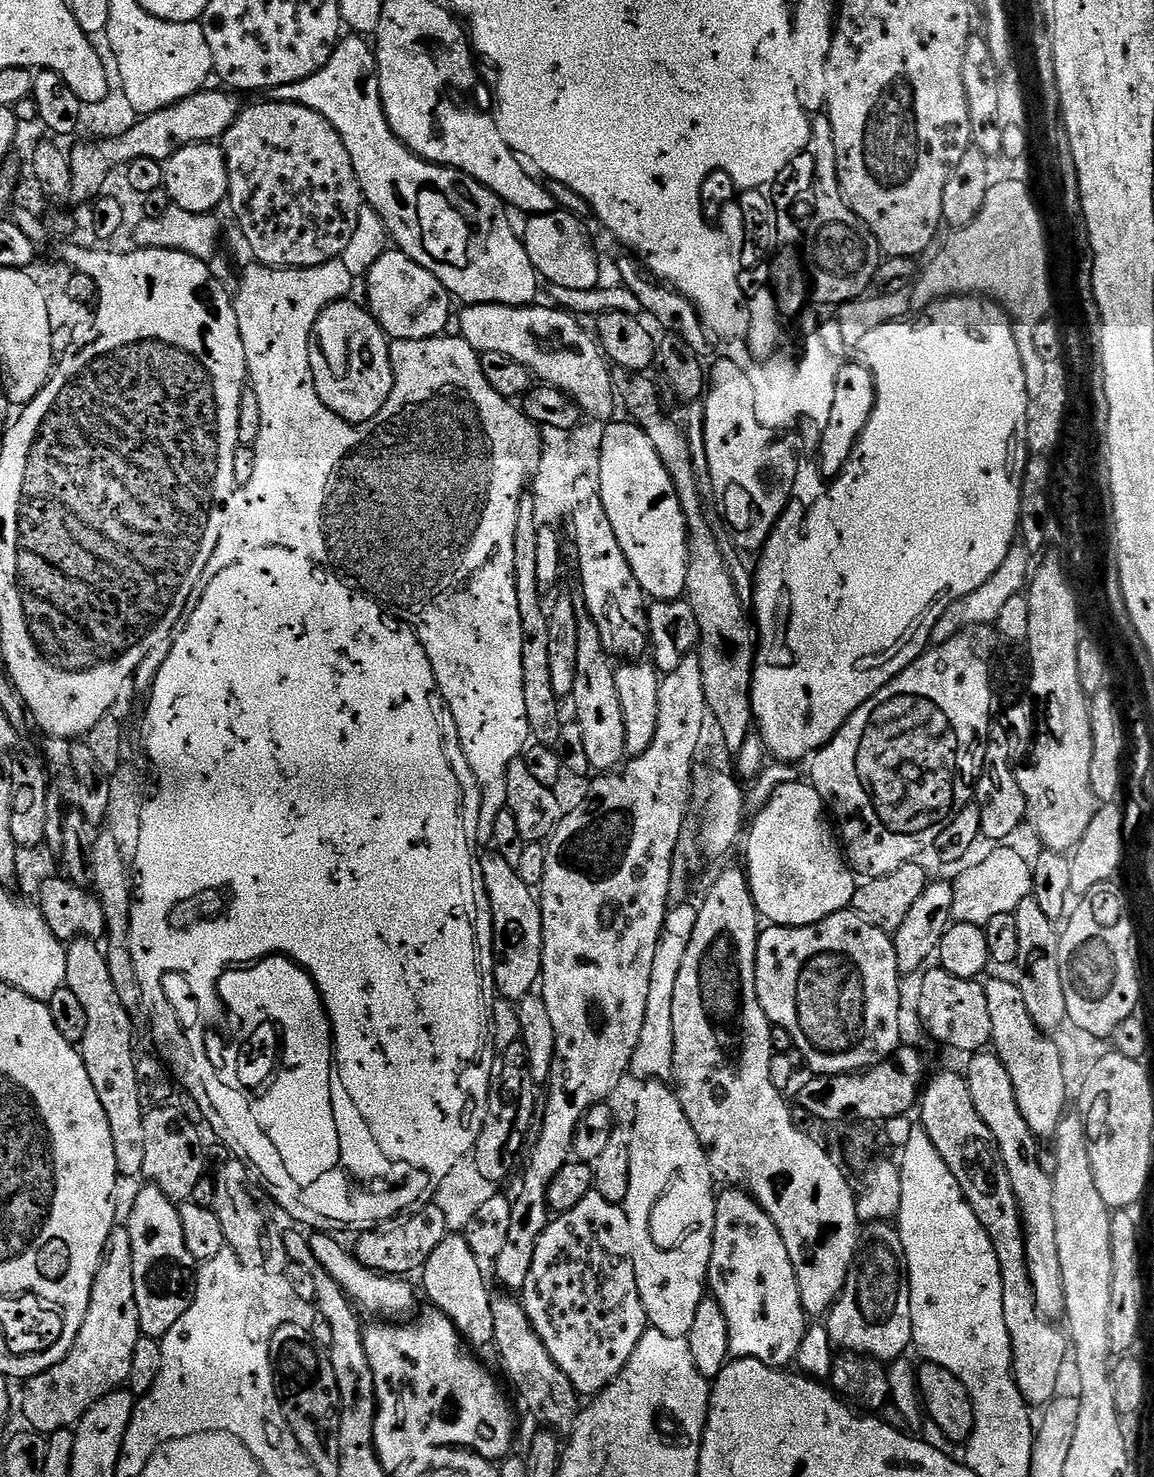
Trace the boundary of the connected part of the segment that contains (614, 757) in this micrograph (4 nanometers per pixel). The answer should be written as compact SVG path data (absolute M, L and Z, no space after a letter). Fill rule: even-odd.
M573 599L572 605L578 614L578 674L574 674L574 690L570 700L576 703L574 720L580 726L582 742L586 742L588 767L604 774L621 767L628 746L620 691L616 685L616 668L613 657L602 646L598 626L594 626L594 618L590 618L583 599Z

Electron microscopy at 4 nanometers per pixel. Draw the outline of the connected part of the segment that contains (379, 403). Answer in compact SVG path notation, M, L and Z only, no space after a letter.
M345 298L331 304L314 322L312 337L308 343L310 350L310 370L312 381L318 390L318 398L334 414L338 414L348 424L364 424L372 420L386 406L392 393L392 350L389 337L380 329L380 324L367 307L351 304Z

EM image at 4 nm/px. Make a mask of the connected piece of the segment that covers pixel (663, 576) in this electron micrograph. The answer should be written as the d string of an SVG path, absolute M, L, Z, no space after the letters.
M609 423L602 434L598 495L602 506L606 506L606 518L610 518L610 526L614 526L618 546L622 546L622 554L626 554L626 562L630 562L630 570L634 570L634 578L638 578L638 586L644 591L645 597L656 602L679 601L685 595L688 527L676 487L666 466L662 466L662 458L658 458L658 450L654 450L654 442L650 442L648 435L634 423L616 423Z

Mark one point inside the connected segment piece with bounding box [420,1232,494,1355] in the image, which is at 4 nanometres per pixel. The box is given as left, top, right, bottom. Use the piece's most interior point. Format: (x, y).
(453, 1279)

